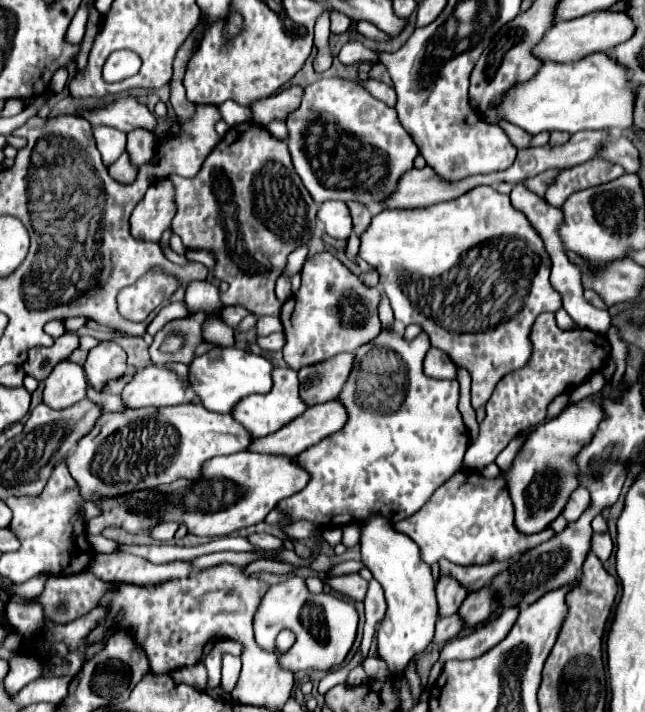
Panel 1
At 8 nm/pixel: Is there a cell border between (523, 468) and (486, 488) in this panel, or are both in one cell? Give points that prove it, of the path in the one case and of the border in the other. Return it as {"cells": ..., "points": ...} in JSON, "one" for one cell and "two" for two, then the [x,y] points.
{"cells":"two","points":[[521,449],[520,453],[517,454],[516,460],[513,462],[512,468],[507,470],[506,476],[507,482],[509,482],[508,487],[511,497]]}

